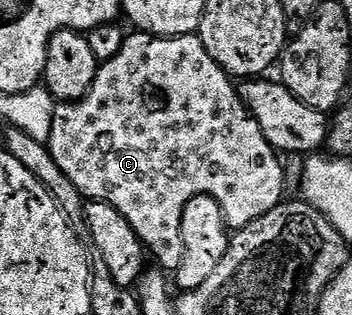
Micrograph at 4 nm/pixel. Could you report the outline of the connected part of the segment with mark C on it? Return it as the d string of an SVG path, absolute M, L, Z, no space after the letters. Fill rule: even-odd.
M139 30L133 31L133 33L133 36L132 33L125 35L122 50L118 50L118 54L114 54L114 58L103 61L97 67L94 82L81 100L57 103L54 110L54 126L50 126L47 147L54 162L78 188L85 201L101 200L114 206L114 210L118 210L118 214L122 214L122 218L126 218L126 222L130 222L130 226L134 226L134 234L138 234L145 249L151 255L152 252L156 255L157 262L161 264L157 265L165 273L175 274L180 269L180 263L184 257L180 227L182 226L182 210L186 206L186 202L190 202L190 198L212 196L219 200L220 208L224 211L224 219L233 229L239 230L250 222L262 218L262 214L274 210L285 199L284 166L276 149L270 146L270 142L266 142L266 134L260 129L260 123L253 118L244 101L240 99L237 85L232 85L235 84L233 77L221 70L218 62L214 62L214 58L210 58L210 54L206 54L206 46L202 46L199 35L150 36Z

